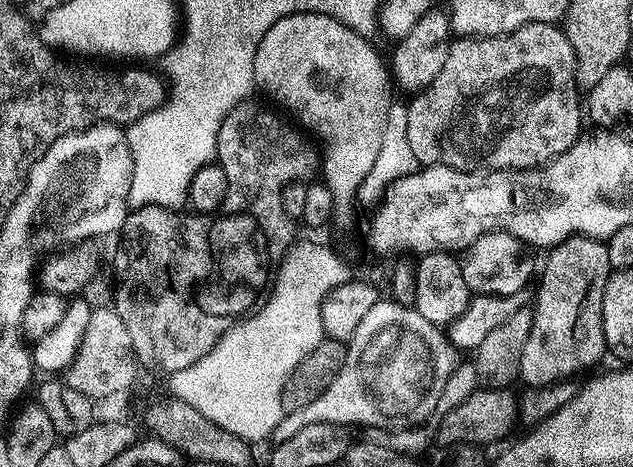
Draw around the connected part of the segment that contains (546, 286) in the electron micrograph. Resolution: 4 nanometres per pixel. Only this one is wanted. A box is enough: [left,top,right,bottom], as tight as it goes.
[519,234,614,388]

